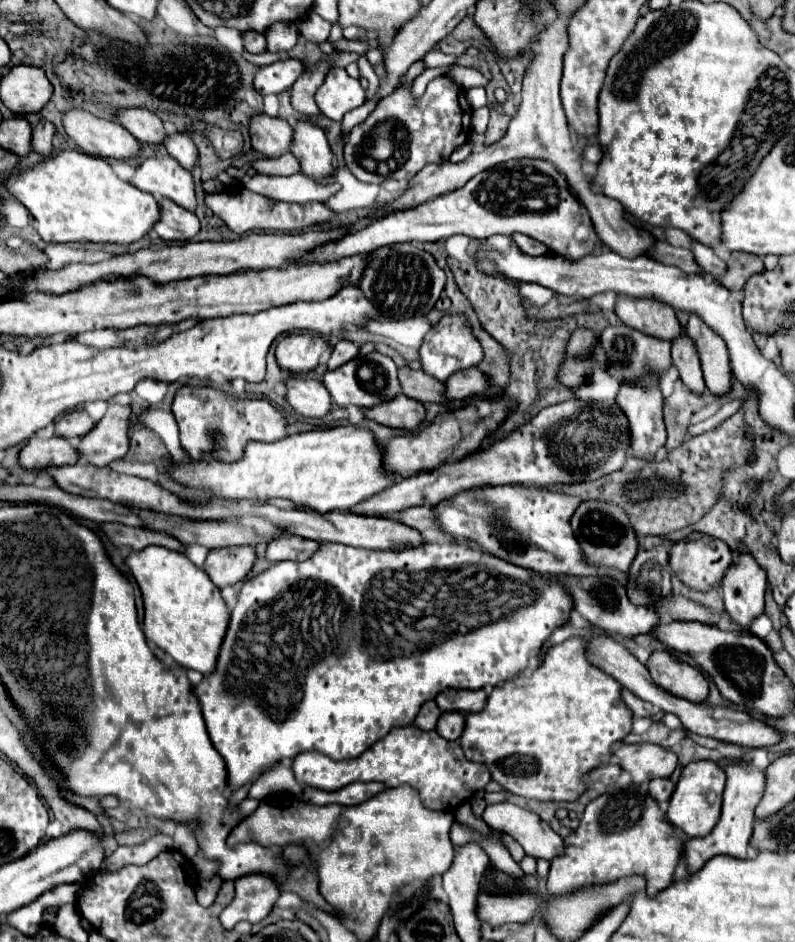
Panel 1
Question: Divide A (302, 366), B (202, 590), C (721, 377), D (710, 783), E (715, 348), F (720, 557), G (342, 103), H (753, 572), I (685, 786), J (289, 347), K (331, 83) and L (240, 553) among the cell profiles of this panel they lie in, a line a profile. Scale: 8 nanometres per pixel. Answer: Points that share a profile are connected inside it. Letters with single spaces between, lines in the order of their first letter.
A J
B
C E
D I
F
G K
H
L

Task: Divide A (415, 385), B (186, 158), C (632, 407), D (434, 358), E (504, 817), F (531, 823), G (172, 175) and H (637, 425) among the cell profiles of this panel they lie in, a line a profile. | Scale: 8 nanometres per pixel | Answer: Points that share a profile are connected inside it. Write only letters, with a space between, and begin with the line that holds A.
A
B
C H
D
E F
G

